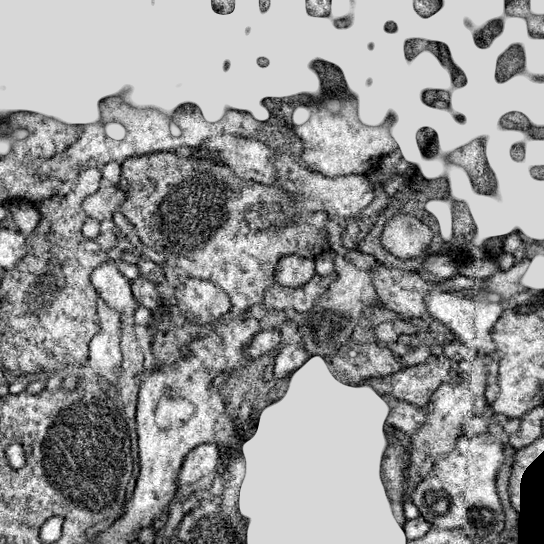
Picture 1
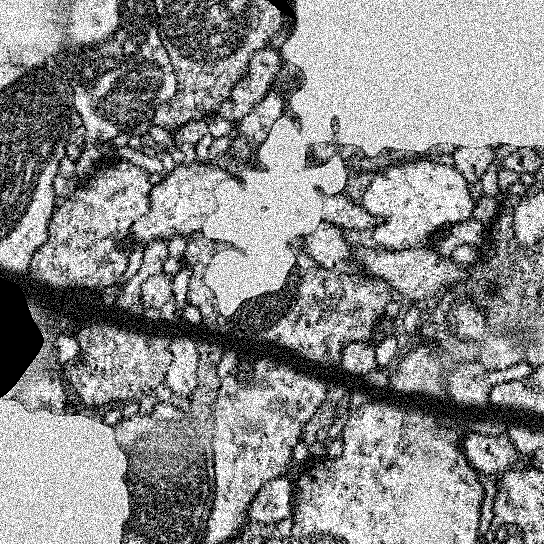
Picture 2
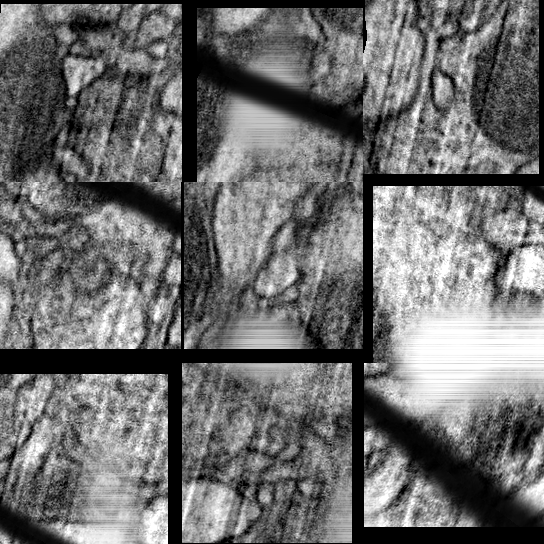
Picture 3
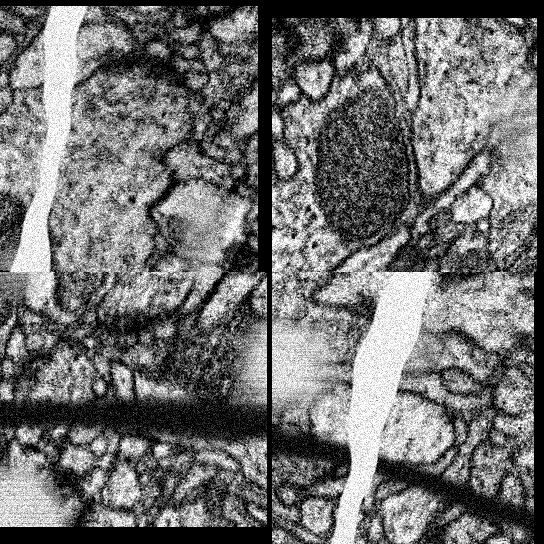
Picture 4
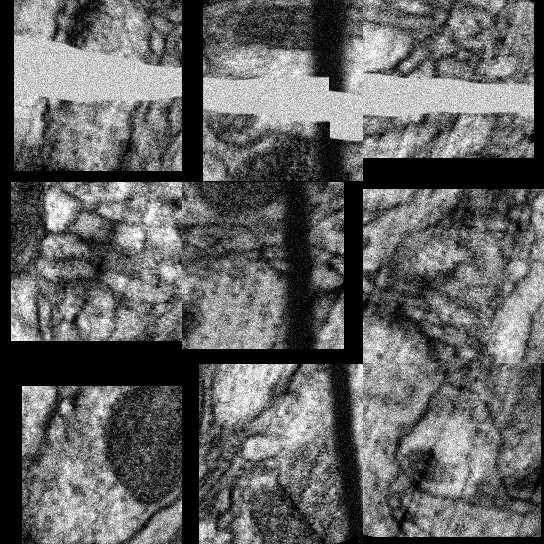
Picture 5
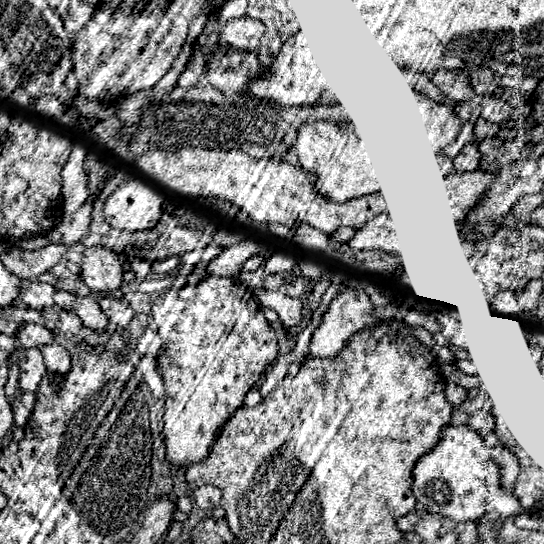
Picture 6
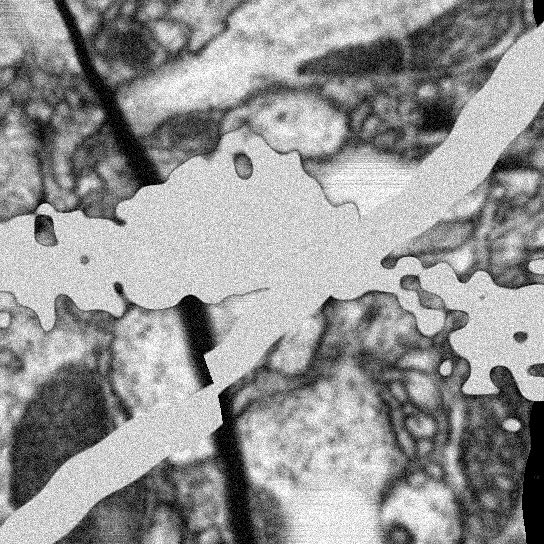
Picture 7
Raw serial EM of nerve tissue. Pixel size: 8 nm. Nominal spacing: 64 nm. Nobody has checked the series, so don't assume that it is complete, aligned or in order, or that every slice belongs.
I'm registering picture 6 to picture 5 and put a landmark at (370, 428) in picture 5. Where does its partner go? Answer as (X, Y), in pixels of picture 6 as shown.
(385, 469)

